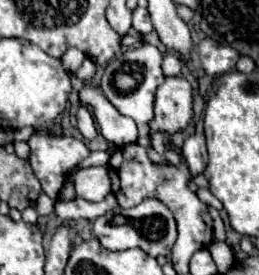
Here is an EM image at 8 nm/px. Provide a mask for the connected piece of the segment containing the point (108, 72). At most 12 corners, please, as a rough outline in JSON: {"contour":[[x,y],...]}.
{"contour":[[148,43],[126,49],[102,71],[106,99],[138,127],[148,157],[162,53]]}

